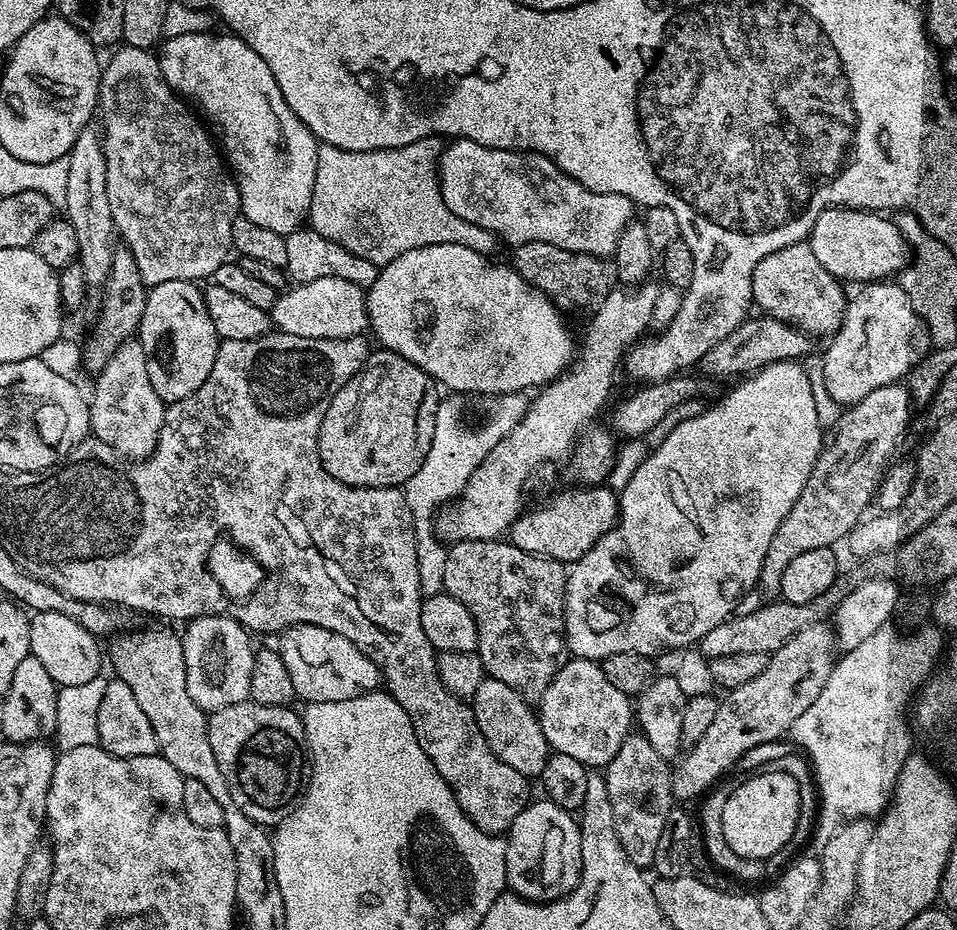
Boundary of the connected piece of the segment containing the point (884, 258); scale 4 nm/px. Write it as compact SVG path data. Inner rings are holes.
M824 208L822 214L818 214L806 242L810 250L814 250L818 262L822 262L822 266L826 266L826 270L830 270L830 274L834 274L837 280L884 282L889 278L899 277L910 263L910 249L906 238L898 230L895 221L890 218L887 220L888 218L887 215L878 212L867 212L857 208Z

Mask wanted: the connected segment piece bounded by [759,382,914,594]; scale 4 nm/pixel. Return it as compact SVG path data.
M900 382L878 386L878 390L870 390L866 398L841 411L836 424L824 437L814 470L810 470L810 478L806 478L806 486L802 486L798 502L794 502L790 514L782 518L782 526L778 526L778 534L774 534L770 550L766 550L760 571L761 589L779 593L782 570L786 570L798 554L804 554L806 550L832 548L855 529L867 513L864 511L868 504L870 508L873 503L882 475L893 457L892 451L903 438L912 412L911 394Z

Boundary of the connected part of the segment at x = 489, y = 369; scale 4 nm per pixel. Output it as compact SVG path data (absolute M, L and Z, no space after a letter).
M443 243L406 250L394 262L383 265L366 290L368 327L371 335L380 339L379 347L414 362L437 385L445 384L452 394L477 392L499 398L510 392L527 393L528 388L539 390L559 378L569 363L564 349L568 328L560 317L561 309L547 298L504 300L504 284L488 272L488 261L487 255L468 246Z

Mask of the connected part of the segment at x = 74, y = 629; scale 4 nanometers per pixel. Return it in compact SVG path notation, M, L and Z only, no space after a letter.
M58 611L37 612L30 622L30 654L49 671L57 687L82 686L101 673L102 648L98 646L97 637L92 636L80 623Z

